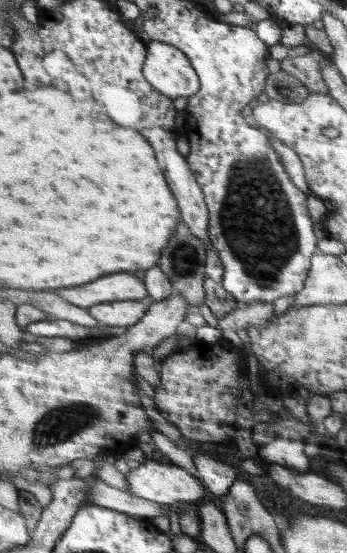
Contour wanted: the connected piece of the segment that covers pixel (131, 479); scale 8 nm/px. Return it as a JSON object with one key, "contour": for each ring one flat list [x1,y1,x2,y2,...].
{"contour":[[146,460,146,463,132,469,125,480,131,495,169,506,175,503,180,506,186,503,198,504,198,500,206,493,204,484,193,473,169,461]]}

